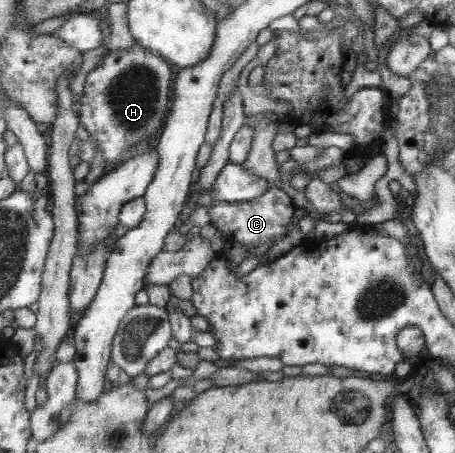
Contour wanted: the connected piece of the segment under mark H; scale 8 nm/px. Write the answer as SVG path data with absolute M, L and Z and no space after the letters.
M136 43L130 48L111 51L104 58L101 65L93 69L86 78L83 94L79 98L80 121L86 131L97 141L98 149L103 152L106 166L103 175L117 169L127 158L126 151L133 144L139 143L142 139L153 134L161 133L166 123L166 117L171 109L173 100L174 81L176 69L161 54L149 50L146 46Z

